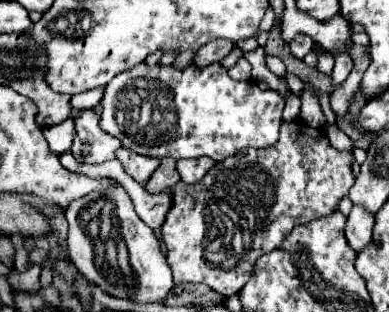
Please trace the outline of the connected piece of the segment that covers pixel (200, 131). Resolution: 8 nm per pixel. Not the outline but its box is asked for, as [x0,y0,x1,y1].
[100,61,284,161]

